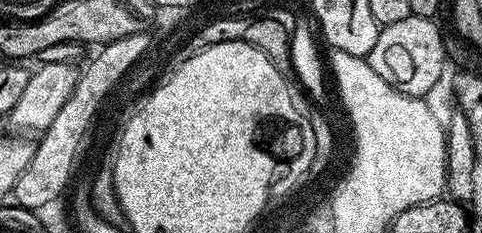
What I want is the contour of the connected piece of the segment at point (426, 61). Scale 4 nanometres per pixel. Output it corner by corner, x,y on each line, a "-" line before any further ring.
411,17
383,27
374,48
368,53
370,68
398,92
409,94
411,98
424,98
437,83
446,62
444,38
436,24
430,18

